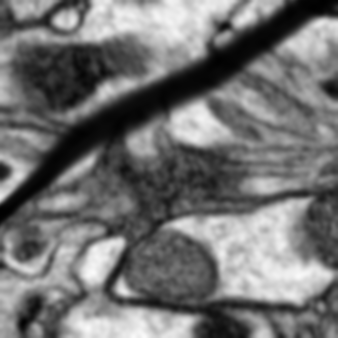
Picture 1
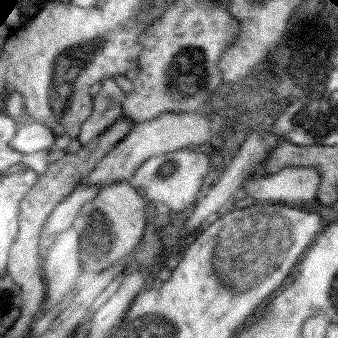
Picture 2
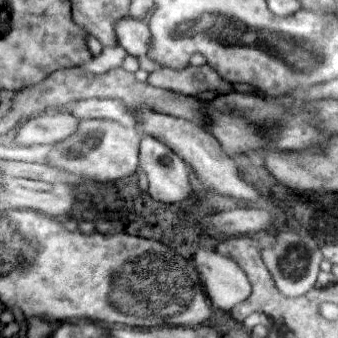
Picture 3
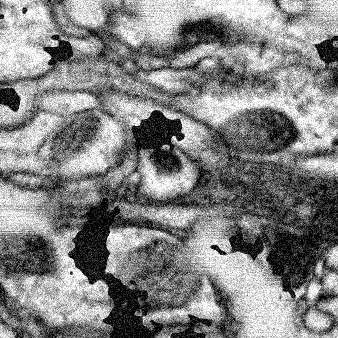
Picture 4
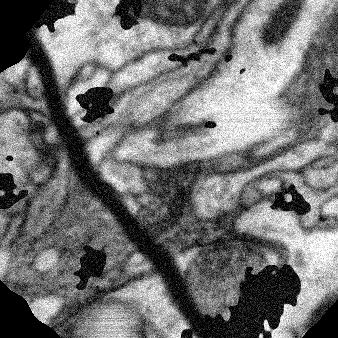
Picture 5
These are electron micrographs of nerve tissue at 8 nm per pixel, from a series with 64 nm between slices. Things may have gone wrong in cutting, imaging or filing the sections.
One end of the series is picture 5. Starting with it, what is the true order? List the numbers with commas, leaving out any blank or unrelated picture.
5, 1, 3, 2, 4

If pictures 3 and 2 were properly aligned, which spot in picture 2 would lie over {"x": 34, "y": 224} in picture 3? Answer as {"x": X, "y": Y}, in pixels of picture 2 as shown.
{"x": 144, "y": 304}

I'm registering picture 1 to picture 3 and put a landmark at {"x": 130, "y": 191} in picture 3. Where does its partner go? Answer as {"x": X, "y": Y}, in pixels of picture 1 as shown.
{"x": 184, "y": 162}

